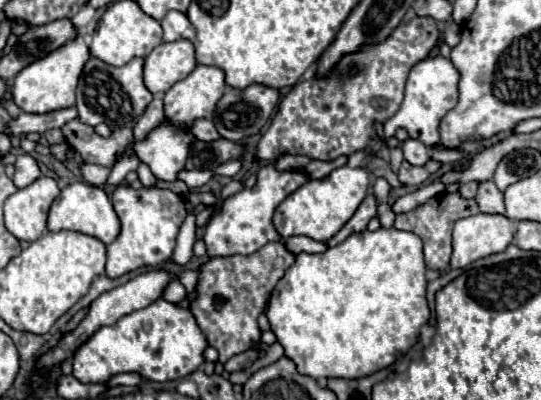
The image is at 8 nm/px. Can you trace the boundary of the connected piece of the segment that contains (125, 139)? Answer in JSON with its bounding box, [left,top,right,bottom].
[62,118,134,168]

